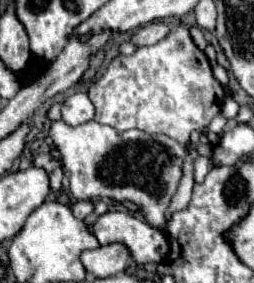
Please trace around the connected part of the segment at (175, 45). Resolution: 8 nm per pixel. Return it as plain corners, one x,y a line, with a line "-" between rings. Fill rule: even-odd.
177,24
171,34
167,34
157,44
137,48
131,56
117,56
117,60
111,60
105,74
89,86
89,98
95,106
95,120
99,124
113,126
115,130
137,128
143,132
161,132
181,144
189,144
191,132
203,130
221,112
225,90
213,78
211,64
205,52
195,46
189,28
185,24

